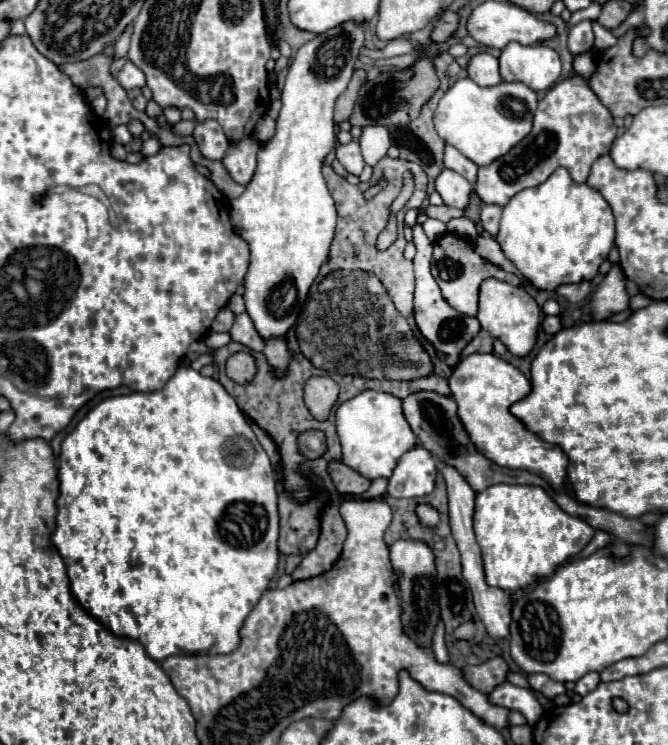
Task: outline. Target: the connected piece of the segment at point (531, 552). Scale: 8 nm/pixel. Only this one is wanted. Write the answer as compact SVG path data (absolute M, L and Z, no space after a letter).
M500 484L476 494L474 532L482 550L486 582L512 592L548 576L568 556L578 554L596 530L582 518L566 514L540 486Z

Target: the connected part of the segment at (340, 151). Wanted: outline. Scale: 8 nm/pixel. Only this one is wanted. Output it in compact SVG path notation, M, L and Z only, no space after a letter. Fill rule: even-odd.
M358 142L338 144L338 146L336 146L336 158L338 158L338 162L340 162L350 174L360 176L362 168L364 168L364 160L362 160L362 154L360 154L360 146L358 146Z

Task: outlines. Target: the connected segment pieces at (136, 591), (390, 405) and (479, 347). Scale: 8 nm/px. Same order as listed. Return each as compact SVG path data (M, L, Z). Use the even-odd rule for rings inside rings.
M180 366L176 374L168 380L162 390L156 392L132 392L126 396L112 396L102 400L94 406L80 424L64 438L62 452L60 452L60 466L58 466L58 500L56 500L56 528L52 532L52 544L64 558L70 588L74 598L80 602L84 610L88 610L94 618L98 618L112 634L126 636L140 640L144 650L150 658L160 662L172 654L230 654L238 648L238 630L244 618L260 600L262 592L268 588L270 580L274 578L276 564L278 564L278 506L276 506L276 478L272 466L268 466L268 456L260 448L246 416L240 412L236 400L216 382L214 378L206 378L192 368ZM222 444L226 456L232 459L235 455L242 455L235 460L237 464L230 465L222 456Z
M366 390L340 404L336 410L336 430L342 444L342 462L370 482L390 476L398 458L416 446L416 436L402 414L402 400L384 392Z
M480 330L480 334L464 348L462 358L466 358L468 354L474 354L474 352L492 352L492 336L486 330Z

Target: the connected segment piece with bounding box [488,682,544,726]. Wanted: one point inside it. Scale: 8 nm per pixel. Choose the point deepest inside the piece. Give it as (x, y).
(507, 695)

